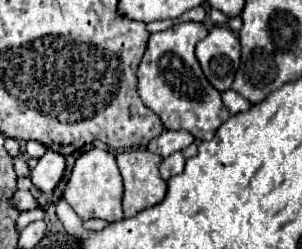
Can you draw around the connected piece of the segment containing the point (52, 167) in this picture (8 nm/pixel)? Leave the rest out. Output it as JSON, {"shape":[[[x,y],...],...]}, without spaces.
{"shape":[[[52,149],[46,151],[46,155],[38,161],[36,169],[32,171],[32,183],[36,189],[44,193],[52,193],[64,175],[64,157]]]}

